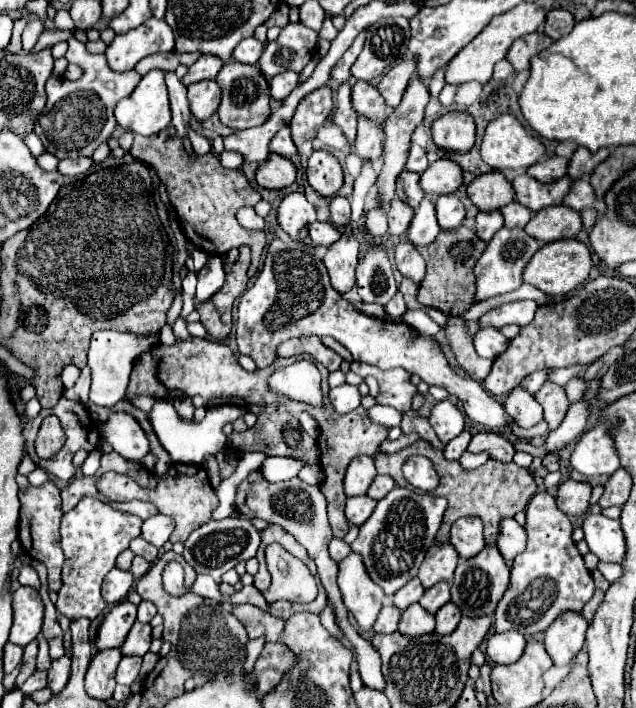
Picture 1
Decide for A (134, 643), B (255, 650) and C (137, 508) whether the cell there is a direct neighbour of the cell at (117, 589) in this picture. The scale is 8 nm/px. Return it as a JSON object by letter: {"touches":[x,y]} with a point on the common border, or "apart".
{"A":"apart","B":"apart","C":"apart"}

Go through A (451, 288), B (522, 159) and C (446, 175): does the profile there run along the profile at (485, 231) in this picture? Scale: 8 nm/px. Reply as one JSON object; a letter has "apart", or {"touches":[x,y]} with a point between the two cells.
{"A":{"touches":[479,236]},"B":"apart","C":"apart"}

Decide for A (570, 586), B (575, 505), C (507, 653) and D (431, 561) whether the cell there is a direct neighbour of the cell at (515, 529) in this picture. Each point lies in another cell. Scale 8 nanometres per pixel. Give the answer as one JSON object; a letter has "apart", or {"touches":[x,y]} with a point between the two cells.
{"A":{"touches":[524,547]},"B":"apart","C":"apart","D":"apart"}

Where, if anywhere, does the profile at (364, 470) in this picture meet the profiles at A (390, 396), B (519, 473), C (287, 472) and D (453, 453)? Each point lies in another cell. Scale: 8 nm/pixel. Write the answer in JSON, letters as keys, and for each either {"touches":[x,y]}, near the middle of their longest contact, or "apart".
{"A":"apart","B":{"touches":[374,464]},"C":"apart","D":"apart"}

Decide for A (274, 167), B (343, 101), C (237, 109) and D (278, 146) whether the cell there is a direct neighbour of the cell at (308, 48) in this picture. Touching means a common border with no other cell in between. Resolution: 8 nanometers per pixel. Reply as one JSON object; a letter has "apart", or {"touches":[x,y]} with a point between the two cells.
{"A":"apart","B":"apart","C":{"touches":[262,73]},"D":"apart"}

